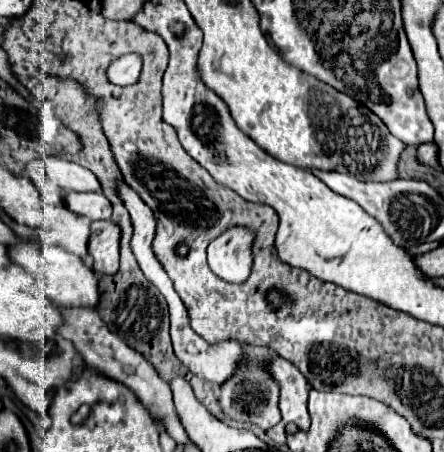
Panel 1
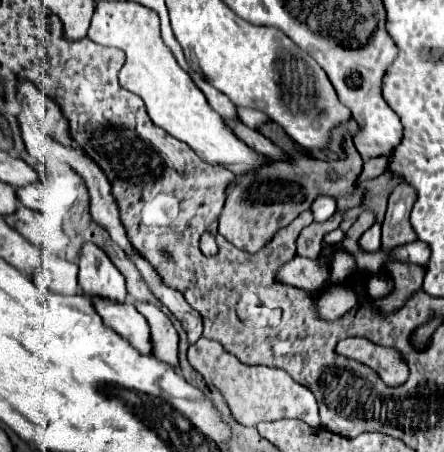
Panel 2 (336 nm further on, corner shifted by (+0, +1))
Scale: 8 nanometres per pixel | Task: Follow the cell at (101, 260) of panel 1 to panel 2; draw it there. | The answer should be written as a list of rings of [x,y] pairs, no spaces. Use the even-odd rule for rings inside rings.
[[[84,243],[80,249],[78,283],[82,293],[92,297],[108,297],[114,301],[124,301],[128,295],[122,273],[112,265],[106,253],[92,243]]]

